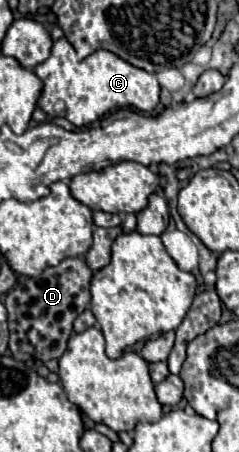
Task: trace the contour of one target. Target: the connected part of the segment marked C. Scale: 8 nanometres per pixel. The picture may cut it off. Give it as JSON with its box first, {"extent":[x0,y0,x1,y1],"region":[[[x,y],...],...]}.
{"extent":[35,38,161,128],"region":[[[65,38],[53,44],[51,56],[35,66],[35,74],[43,80],[39,108],[45,110],[49,116],[67,118],[77,128],[91,126],[93,122],[115,110],[133,106],[139,112],[153,112],[159,104],[161,86],[155,74],[131,66],[109,50],[97,50],[89,58],[77,60],[73,46],[69,46]]]}

